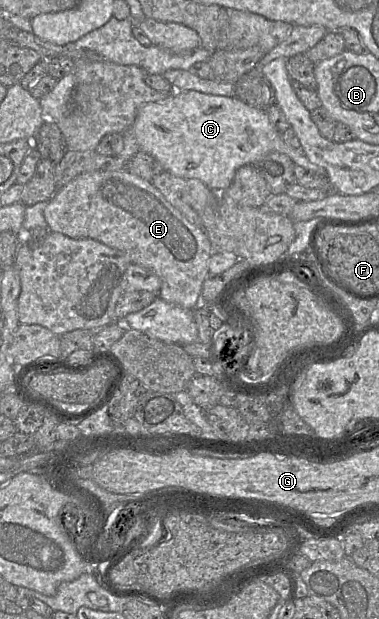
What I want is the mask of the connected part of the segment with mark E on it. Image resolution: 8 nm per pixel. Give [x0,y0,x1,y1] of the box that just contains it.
[44,170,213,309]

